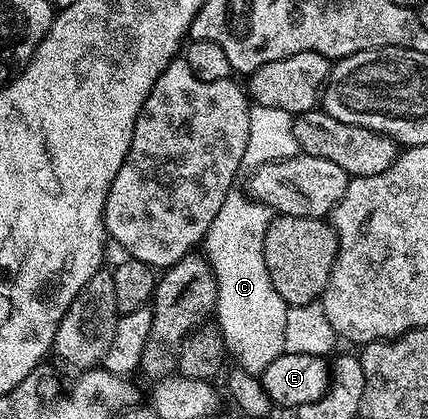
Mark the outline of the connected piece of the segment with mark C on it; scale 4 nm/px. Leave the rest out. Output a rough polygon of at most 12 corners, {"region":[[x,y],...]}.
{"region":[[230,190],[204,236],[215,322],[242,369],[285,352],[274,211]]}

